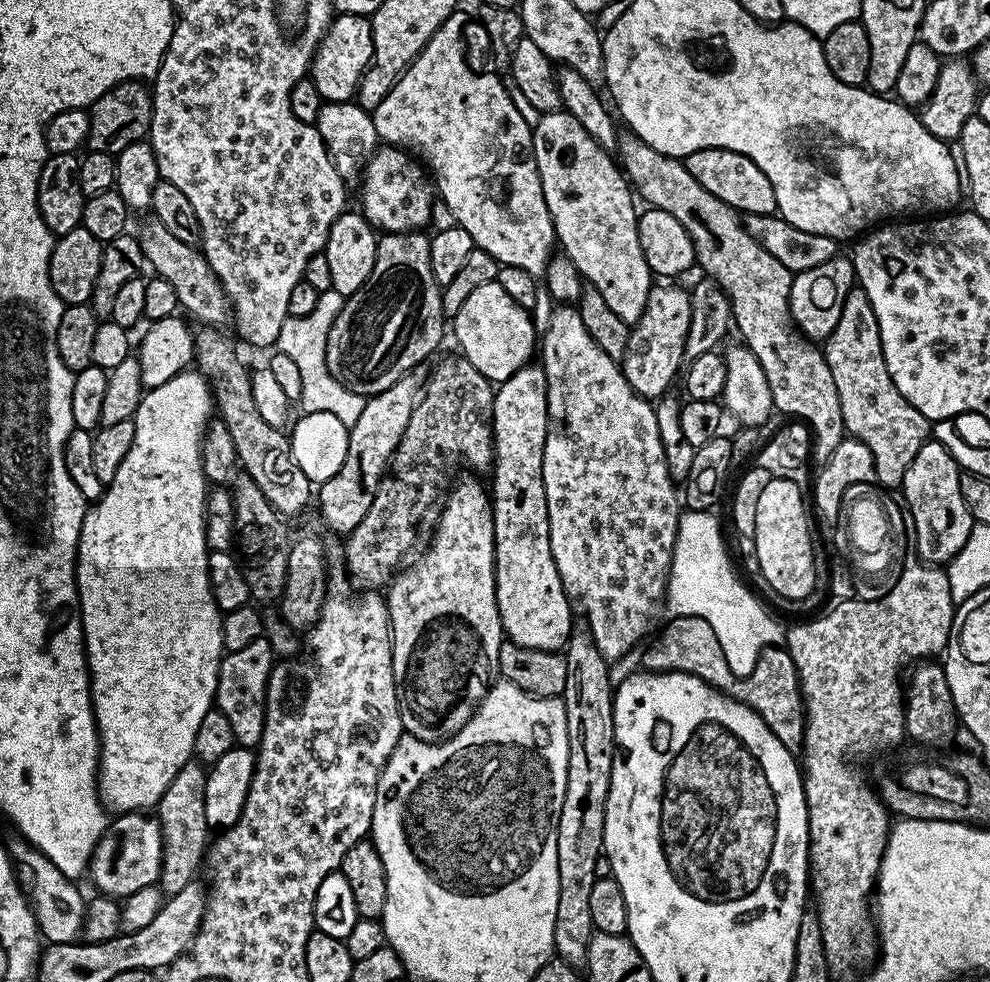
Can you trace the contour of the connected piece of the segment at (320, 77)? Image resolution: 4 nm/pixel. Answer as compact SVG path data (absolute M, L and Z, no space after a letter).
M337 15L316 45L316 53L312 55L310 79L314 86L318 86L321 101L330 103L351 101L356 95L356 85L360 83L360 77L363 76L368 63L372 61L373 54L371 19L366 16Z

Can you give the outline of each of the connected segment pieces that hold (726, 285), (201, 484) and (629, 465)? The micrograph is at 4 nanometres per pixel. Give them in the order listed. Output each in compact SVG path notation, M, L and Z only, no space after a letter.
M627 130L619 133L614 152L635 195L641 201L644 199L643 203L647 207L666 210L666 214L672 215L686 229L686 234L690 234L696 264L704 271L701 273L705 277L715 280L716 285L728 295L728 300L732 303L735 331L738 330L744 335L743 343L754 354L754 358L758 358L766 374L766 382L770 382L773 405L788 415L785 417L799 418L808 425L812 434L812 456L815 463L820 466L825 464L837 449L838 442L846 438L842 422L842 402L838 402L838 386L834 386L834 374L830 374L830 366L823 351L799 331L792 321L790 286L794 273L786 270L786 266L782 266L778 258L773 258L767 250L762 250L762 246L758 246L758 242L754 242L754 238L750 238L741 213L731 208L722 198L710 194L710 190L706 190L706 186L702 186L702 182L698 182L698 178L694 178L690 170L686 170L683 159L658 154L658 150L646 146L642 138Z
M185 370L179 372L174 378L170 378L170 382L162 382L162 386L150 388L145 391L144 397L140 399L140 405L136 411L136 415L132 417L134 422L134 446L130 446L129 453L122 460L122 466L118 466L118 474L114 474L114 482L106 485L104 492L99 500L95 501L89 507L87 514L82 522L82 534L78 538L78 546L76 547L76 593L80 599L80 621L84 627L84 653L88 659L88 673L92 675L92 713L96 716L96 729L100 731L100 766L98 769L98 787L100 790L100 798L104 801L105 809L111 810L113 813L121 812L138 812L141 810L152 810L157 807L162 798L162 794L166 790L166 786L170 786L170 782L174 782L174 774L178 774L178 770L182 770L182 766L186 766L188 760L194 756L194 734L198 734L198 725L202 723L202 717L206 715L212 707L216 699L216 687L218 686L218 670L220 669L220 661L224 659L226 653L224 651L224 643L222 642L222 613L220 607L214 602L214 594L210 586L210 574L208 573L208 553L206 530L210 527L210 520L204 515L208 512L208 488L210 489L210 481L204 474L204 459L202 458L202 450L204 449L204 434L208 431L210 421L214 416L214 397L212 389L207 380L196 370Z
M556 306L548 316L548 325L542 328L542 343L538 348L538 360L544 370L548 383L548 433L546 446L542 454L542 486L546 486L546 510L550 526L550 550L554 554L554 562L558 574L564 583L564 593L569 601L575 602L584 611L588 619L586 631L604 659L611 662L622 658L627 652L637 647L636 643L656 624L656 619L666 612L666 597L668 594L668 571L672 565L674 542L678 534L678 522L682 515L682 500L678 495L677 481L672 479L670 466L666 464L666 454L662 450L662 434L658 434L658 418L653 401L638 395L626 382L623 367L590 338L586 326L582 326L580 309L576 306Z

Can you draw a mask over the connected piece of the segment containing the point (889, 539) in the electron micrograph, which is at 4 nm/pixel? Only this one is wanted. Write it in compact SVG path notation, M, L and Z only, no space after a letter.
M854 483L848 486L843 499L844 511L846 510L848 516L847 529L844 532L834 530L832 534L832 540L837 550L848 560L846 564L852 575L855 597L862 601L877 601L878 598L885 597L897 584L908 558L906 557L906 546L908 544L909 547L910 538L906 516L899 501L896 502L891 496L893 496L891 493L873 483Z

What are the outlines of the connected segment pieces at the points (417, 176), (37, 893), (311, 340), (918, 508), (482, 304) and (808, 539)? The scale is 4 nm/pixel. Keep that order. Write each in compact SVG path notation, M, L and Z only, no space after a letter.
M380 146L367 157L362 168L364 185L360 188L360 204L364 217L372 227L381 233L414 232L423 229L424 223L432 216L432 196L434 200L434 184L426 171L425 165L419 159L413 158L405 149L395 146Z
M23 838L15 839L7 841L8 855L12 858L20 887L24 889L28 903L32 906L41 937L48 944L77 943L84 930L86 896L72 885L75 883L66 874L62 874L58 866L54 866L54 862L50 862L50 858L46 858L46 854L42 854Z
M331 288L319 294L318 303L310 314L302 316L288 316L283 322L276 340L277 351L288 354L299 369L299 377L302 378L302 394L298 401L305 413L318 411L319 413L331 413L339 419L348 429L358 422L362 414L362 406L366 397L357 392L351 392L326 366L326 338L334 318L341 312L346 297Z
M930 438L914 454L914 462L910 462L910 470L906 470L906 478L902 485L903 503L910 517L910 528L914 533L914 548L921 561L933 566L947 565L948 561L966 546L966 538L970 538L973 518L970 510L966 510L966 498L962 498L962 469L955 458L939 444L935 438Z
M498 283L482 284L464 302L461 309L451 321L450 328L456 331L456 340L460 343L459 351L465 360L474 366L482 375L493 382L508 380L514 373L529 367L531 358L538 348L538 328L532 325L529 309L518 306L506 290Z
M772 479L758 498L758 514L754 514L754 534L751 543L756 543L756 564L764 575L771 591L782 594L782 598L806 598L816 588L817 557L812 557L812 532L808 529L808 512L804 509L801 485L793 480Z

